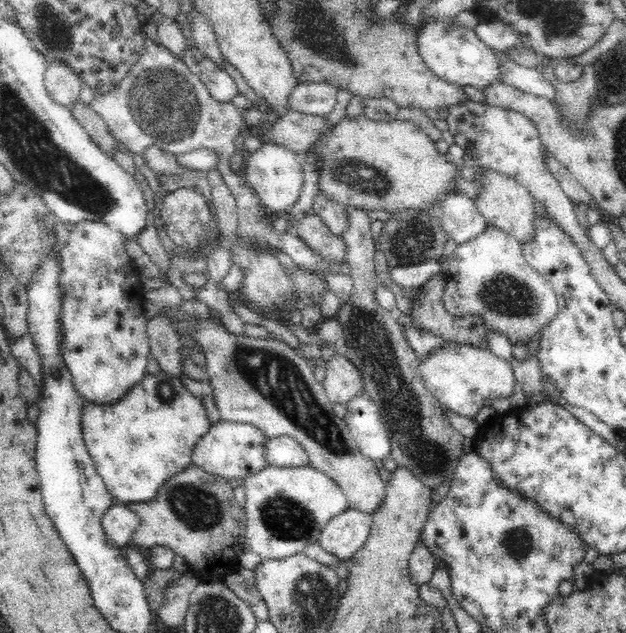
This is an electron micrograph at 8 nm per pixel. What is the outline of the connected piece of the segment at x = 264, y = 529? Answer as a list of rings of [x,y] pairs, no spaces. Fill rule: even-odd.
[[[310,465],[296,467],[264,467],[244,480],[246,503],[246,538],[261,559],[286,559],[304,551],[308,543],[318,541],[324,527],[334,517],[349,509],[347,496],[330,476]]]

